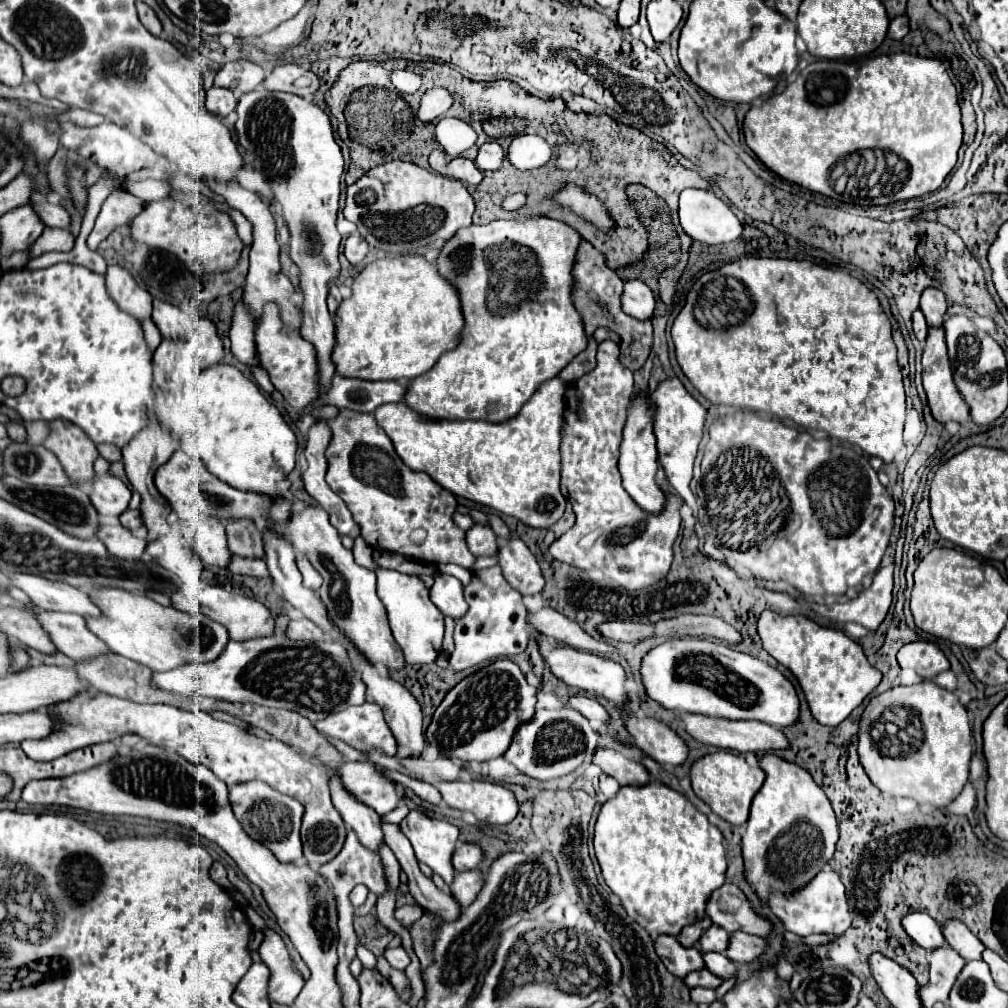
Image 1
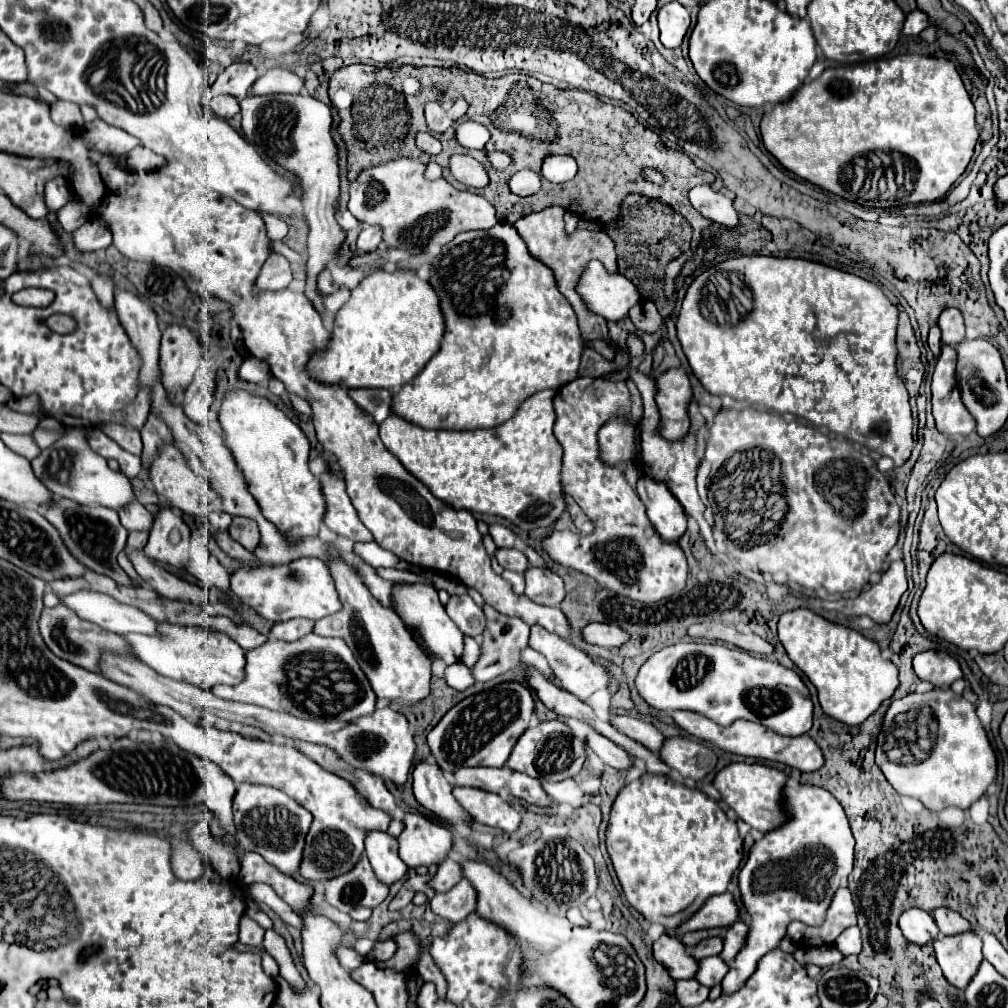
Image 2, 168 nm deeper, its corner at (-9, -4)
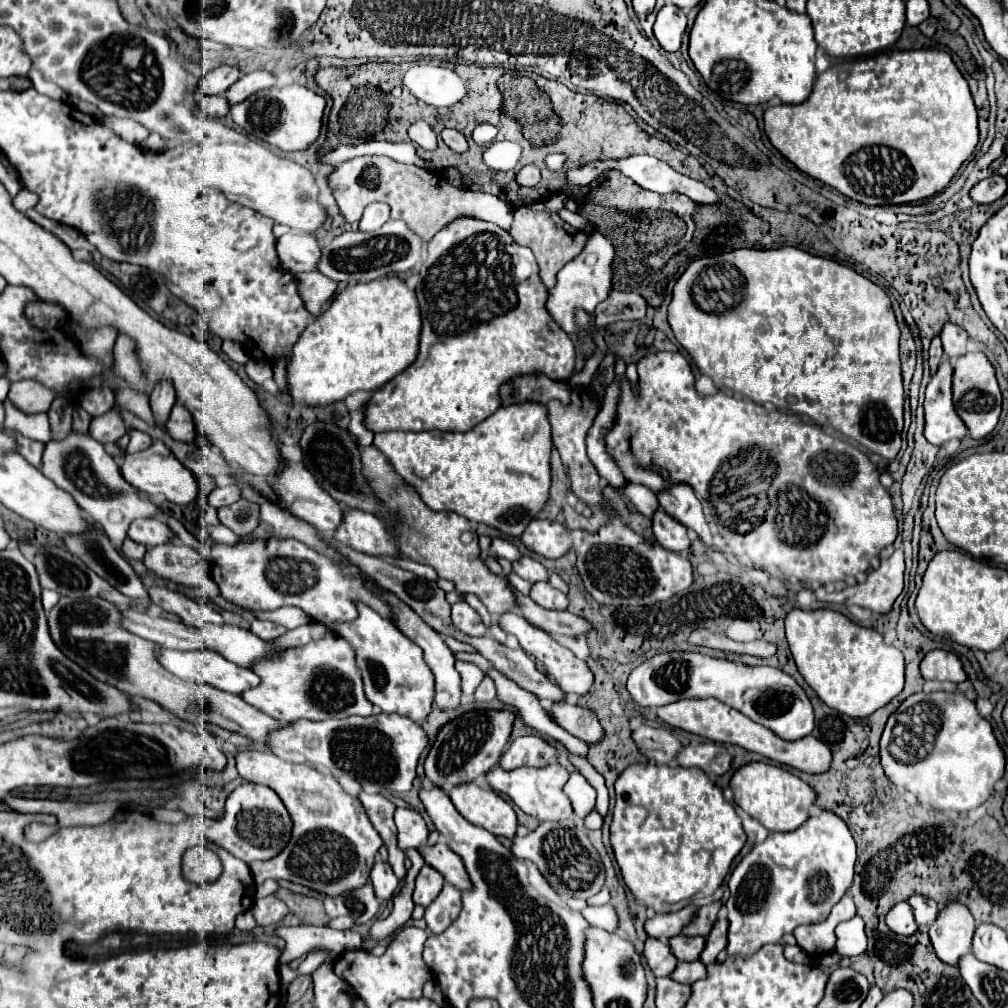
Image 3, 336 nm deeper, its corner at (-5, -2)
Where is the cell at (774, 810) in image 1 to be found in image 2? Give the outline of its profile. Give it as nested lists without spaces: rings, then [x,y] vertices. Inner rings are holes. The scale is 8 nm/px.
[[[805,784],[801,788],[787,786],[783,798],[789,810],[789,822],[755,842],[747,864],[739,872],[741,902],[751,916],[751,924],[743,948],[729,964],[729,972],[721,982],[727,994],[739,990],[747,982],[757,962],[785,938],[791,922],[799,920],[809,926],[821,926],[835,890],[853,870],[855,838],[843,806],[833,794]]]

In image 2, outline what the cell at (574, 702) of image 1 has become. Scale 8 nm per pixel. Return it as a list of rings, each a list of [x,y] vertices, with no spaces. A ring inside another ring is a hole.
[[[611,716],[609,722],[619,732],[623,732],[625,736],[629,736],[635,742],[643,744],[653,754],[659,754],[663,742],[665,742],[665,736],[649,722],[643,722],[643,720],[637,720],[637,718],[629,718],[629,716]]]

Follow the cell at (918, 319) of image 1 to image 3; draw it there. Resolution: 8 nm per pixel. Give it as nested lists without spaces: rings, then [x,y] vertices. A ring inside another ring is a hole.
[[[935,336],[935,338],[931,340],[931,348],[929,348],[929,366],[931,366],[931,374],[937,370],[939,362],[941,362],[941,356],[943,356],[941,340],[939,340],[939,336]]]

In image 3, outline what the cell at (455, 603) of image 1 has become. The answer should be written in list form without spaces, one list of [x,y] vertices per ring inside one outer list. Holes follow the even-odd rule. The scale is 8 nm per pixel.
[[[455,602],[451,606],[451,620],[453,620],[455,628],[459,628],[463,634],[485,636],[485,632],[487,632],[485,624],[481,622],[481,616],[467,602]]]

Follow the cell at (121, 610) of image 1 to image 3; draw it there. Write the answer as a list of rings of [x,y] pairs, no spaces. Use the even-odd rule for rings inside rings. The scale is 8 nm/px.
[[[159,648],[159,664],[163,664],[163,668],[167,668],[171,674],[183,680],[211,684],[213,688],[219,688],[231,694],[241,694],[243,690],[259,684],[259,676],[253,674],[249,668],[239,668],[237,664],[231,664],[225,656],[219,656],[217,652],[211,652],[211,650],[179,652],[179,650],[169,650],[169,648]]]

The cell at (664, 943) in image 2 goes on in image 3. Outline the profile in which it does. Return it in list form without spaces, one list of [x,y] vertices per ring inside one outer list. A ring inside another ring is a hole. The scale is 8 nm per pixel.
[[[647,938],[645,942],[645,950],[643,950],[649,968],[655,972],[655,976],[671,976],[671,972],[675,970],[677,962],[669,944],[655,940],[655,938]]]

